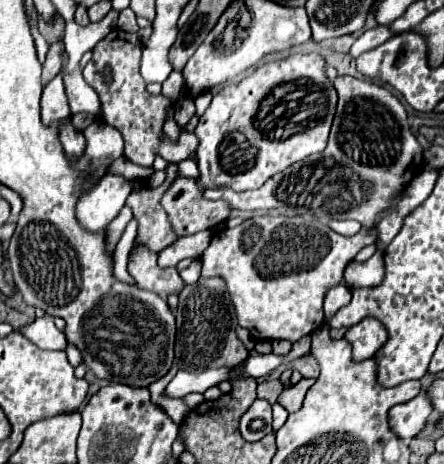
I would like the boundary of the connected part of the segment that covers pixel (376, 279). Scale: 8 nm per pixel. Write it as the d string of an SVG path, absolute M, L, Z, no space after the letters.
M375 252L367 262L351 262L345 270L345 282L351 288L367 288L367 286L379 286L383 282L383 254Z

